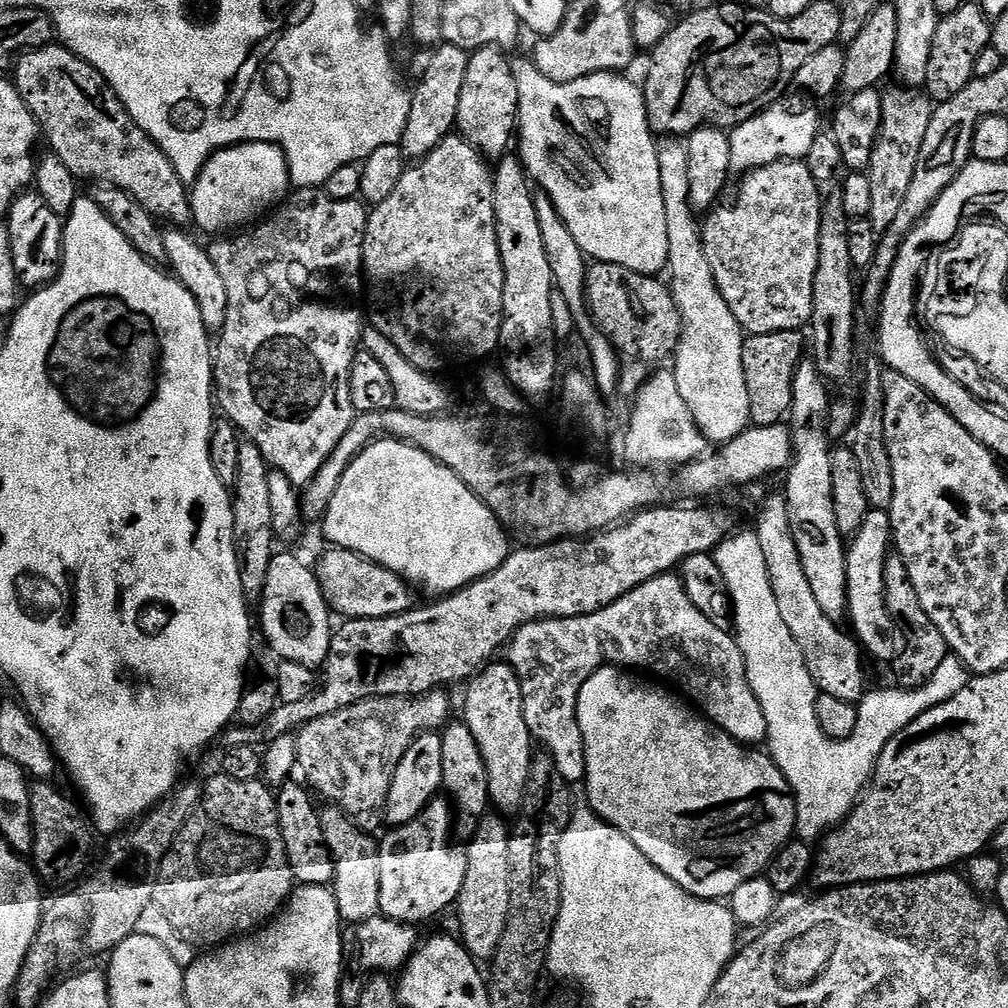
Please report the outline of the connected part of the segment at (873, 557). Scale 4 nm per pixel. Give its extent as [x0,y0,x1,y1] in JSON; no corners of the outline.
[845,508,898,662]

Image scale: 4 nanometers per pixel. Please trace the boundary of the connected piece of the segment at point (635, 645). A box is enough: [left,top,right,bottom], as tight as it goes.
[506,574,768,786]

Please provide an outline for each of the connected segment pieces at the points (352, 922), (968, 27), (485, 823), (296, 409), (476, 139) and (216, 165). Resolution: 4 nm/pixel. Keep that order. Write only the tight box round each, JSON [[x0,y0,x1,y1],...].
[[320,806,380,926],[923,2,992,105],[454,814,510,962],[207,188,369,486],[455,48,520,162],[190,144,289,238]]

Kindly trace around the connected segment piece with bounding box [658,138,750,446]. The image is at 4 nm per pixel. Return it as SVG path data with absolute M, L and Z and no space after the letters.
M676 138L659 145L658 170L662 178L662 202L666 210L668 267L666 283L680 312L680 343L674 353L678 391L698 430L719 446L750 426L750 396L742 370L742 346L746 333L718 290L700 242L701 225L690 202L688 146Z

